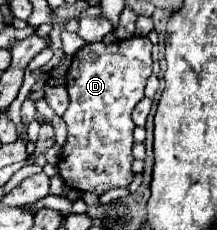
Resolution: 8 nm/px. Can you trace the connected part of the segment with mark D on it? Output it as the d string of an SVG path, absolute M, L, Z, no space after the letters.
M130 37L124 41L116 41L112 45L104 43L88 43L80 51L74 53L72 65L66 75L66 89L70 95L70 107L62 115L68 125L68 139L64 151L60 155L58 173L62 175L64 183L78 191L90 193L104 193L112 187L128 187L134 173L130 169L132 157L132 109L144 97L144 87L148 77L152 75L152 43L148 37Z

